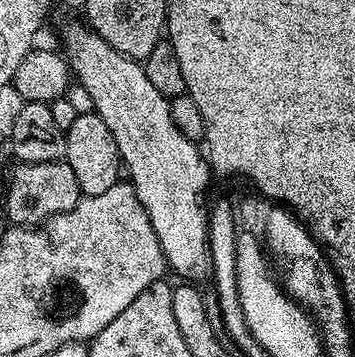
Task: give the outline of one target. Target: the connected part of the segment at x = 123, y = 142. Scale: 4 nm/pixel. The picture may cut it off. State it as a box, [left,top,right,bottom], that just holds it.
[63,24,212,280]

